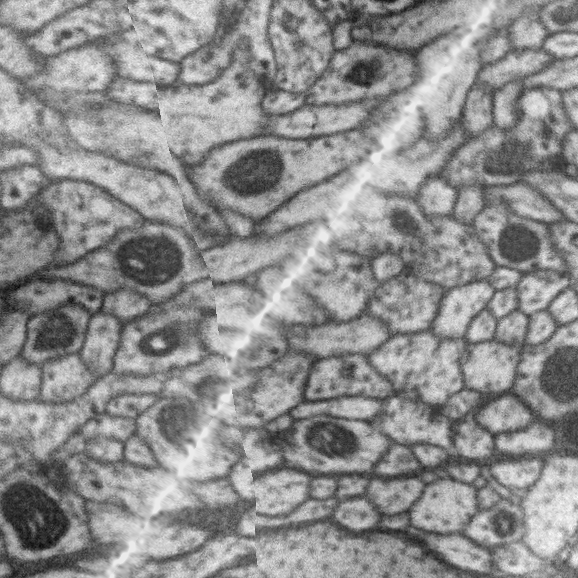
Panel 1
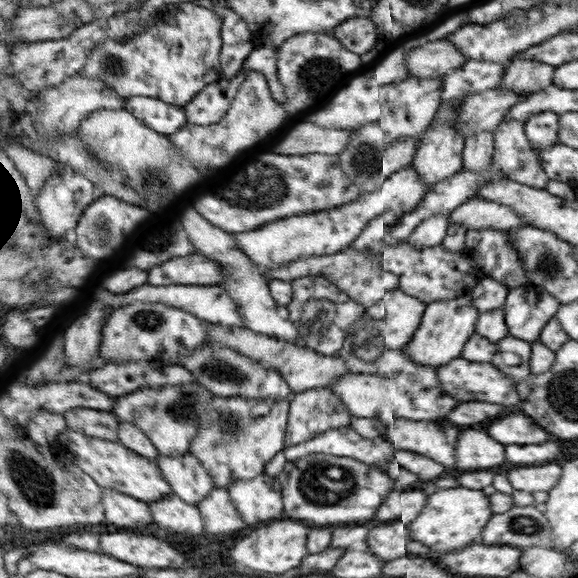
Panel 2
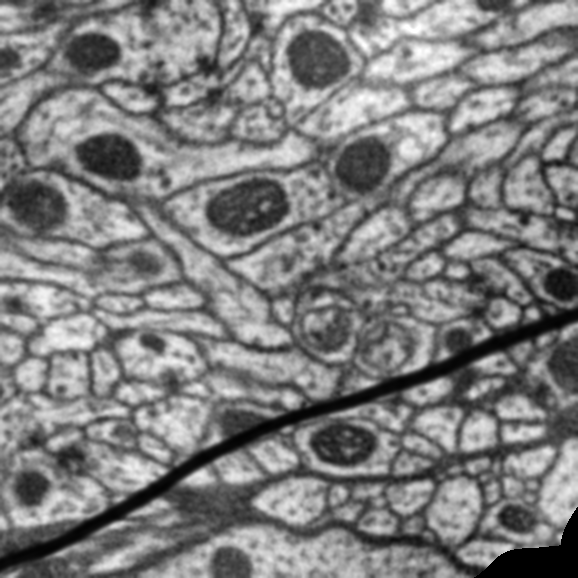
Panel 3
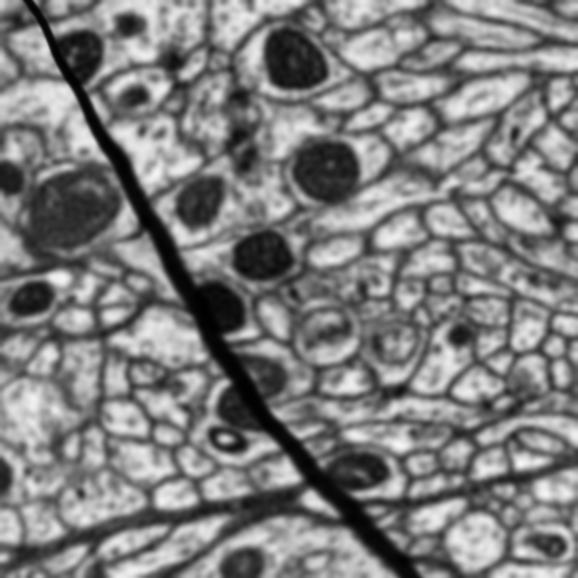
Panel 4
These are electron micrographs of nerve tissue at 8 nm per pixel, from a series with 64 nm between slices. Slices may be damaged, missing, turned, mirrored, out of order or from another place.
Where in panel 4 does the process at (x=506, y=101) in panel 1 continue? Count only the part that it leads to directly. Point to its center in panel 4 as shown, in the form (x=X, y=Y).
(x=518, y=210)

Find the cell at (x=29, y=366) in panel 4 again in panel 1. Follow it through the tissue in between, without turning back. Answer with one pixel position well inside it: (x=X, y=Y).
(x=22, y=380)

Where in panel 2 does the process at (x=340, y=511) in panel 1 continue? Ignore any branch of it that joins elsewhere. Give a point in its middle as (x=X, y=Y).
(x=353, y=566)

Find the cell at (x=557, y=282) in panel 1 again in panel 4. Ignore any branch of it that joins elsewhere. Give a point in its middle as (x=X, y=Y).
(x=531, y=328)

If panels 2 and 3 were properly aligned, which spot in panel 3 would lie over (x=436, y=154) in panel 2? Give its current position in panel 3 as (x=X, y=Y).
(x=438, y=183)

